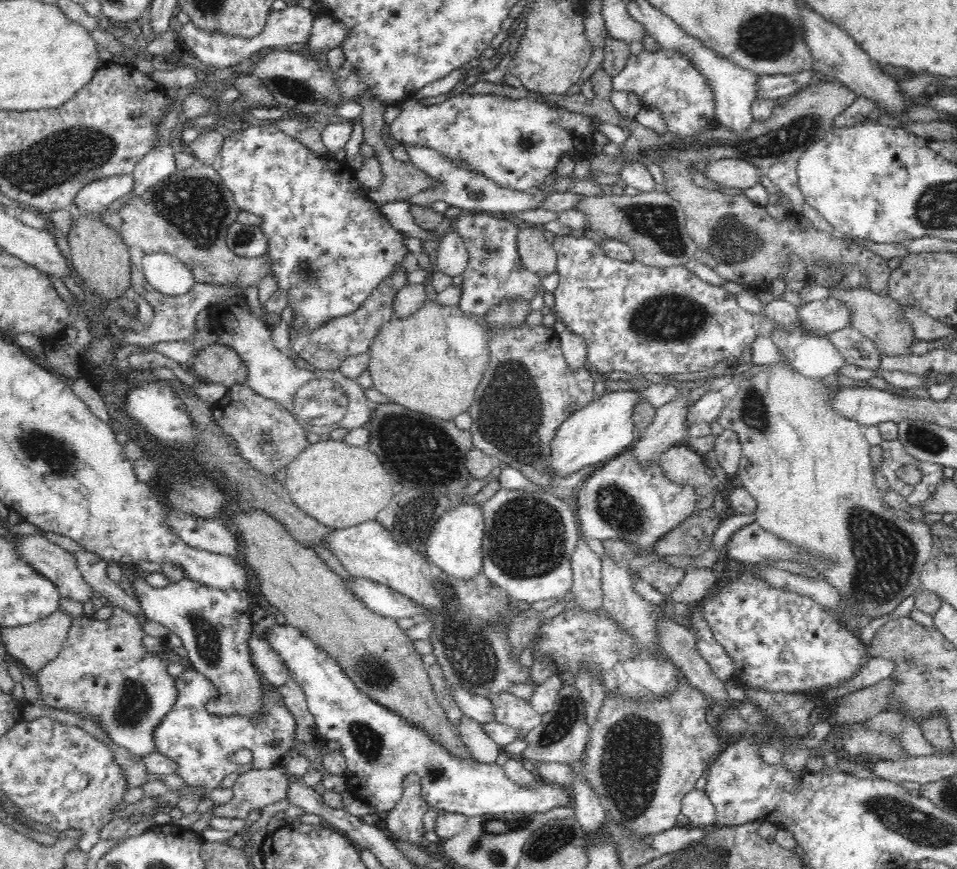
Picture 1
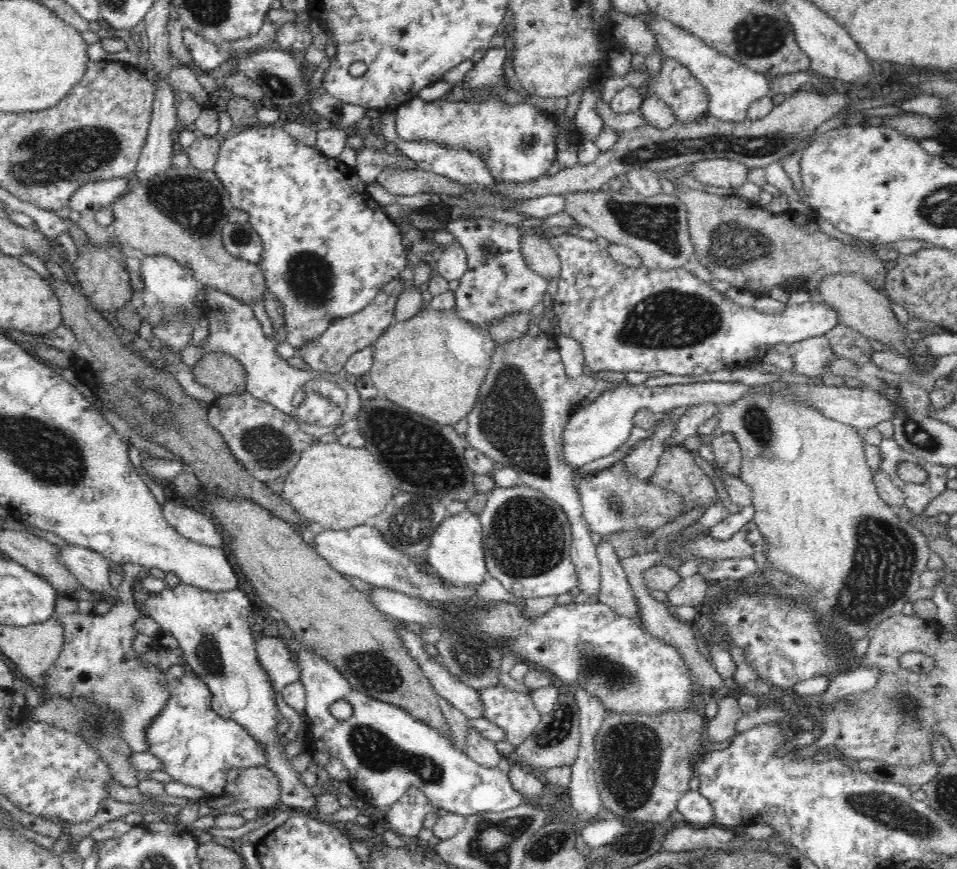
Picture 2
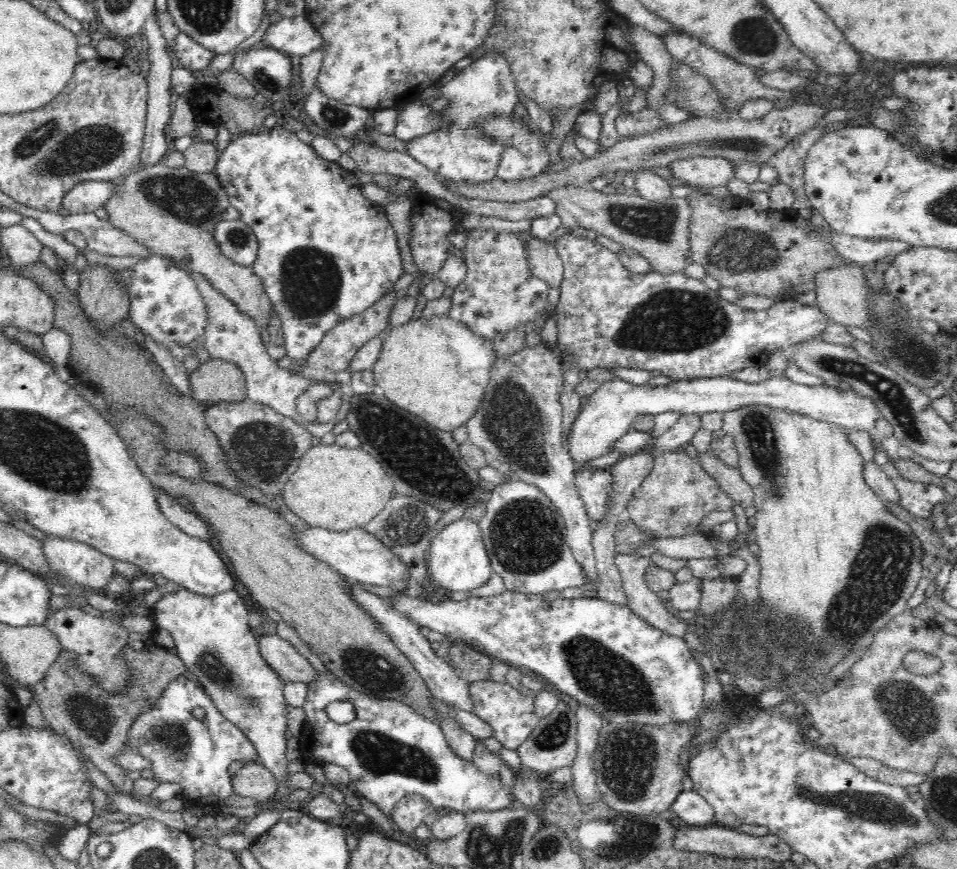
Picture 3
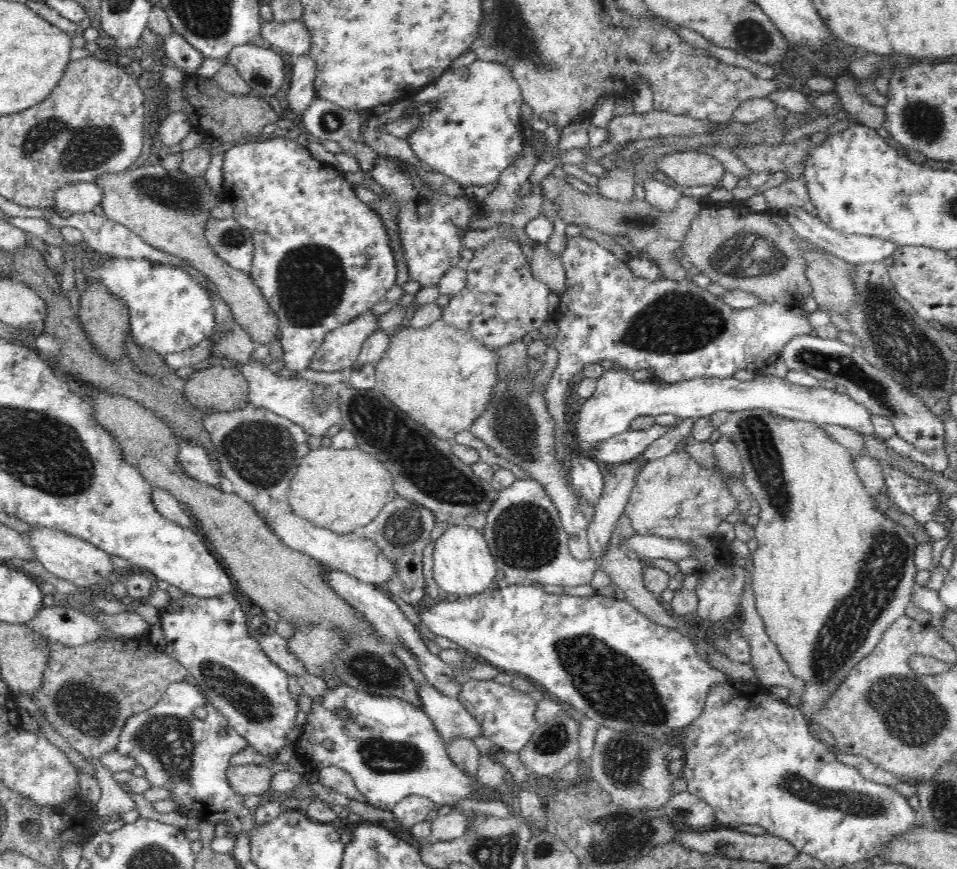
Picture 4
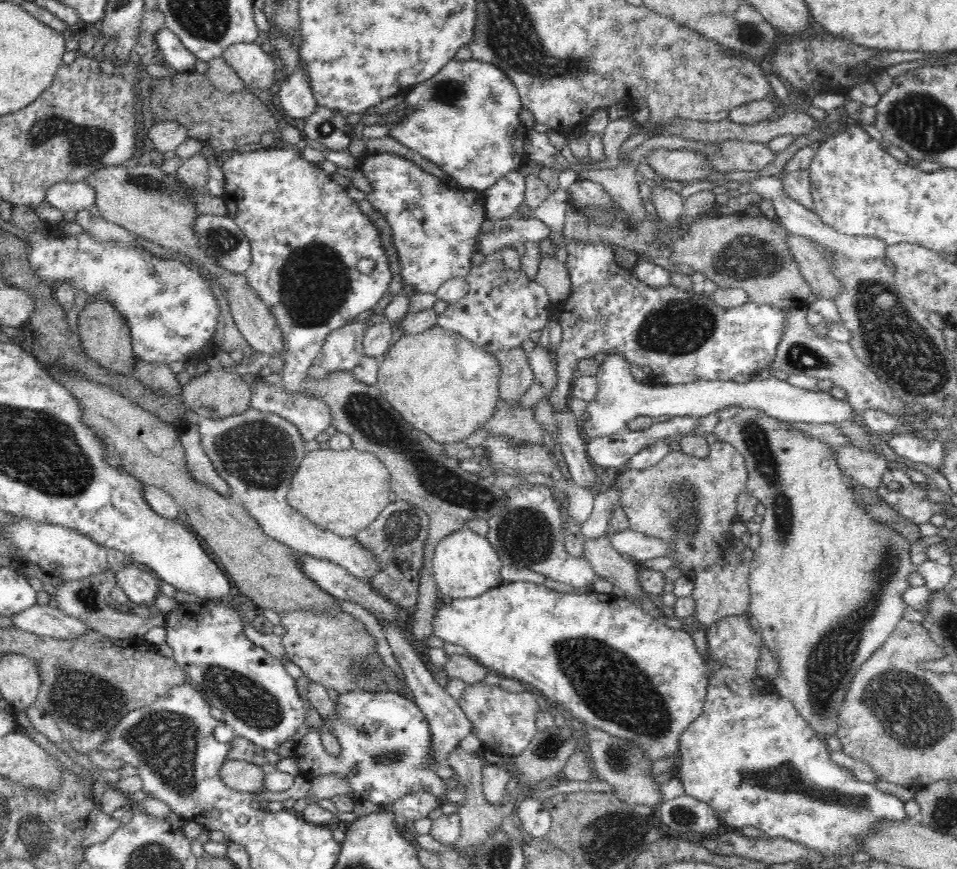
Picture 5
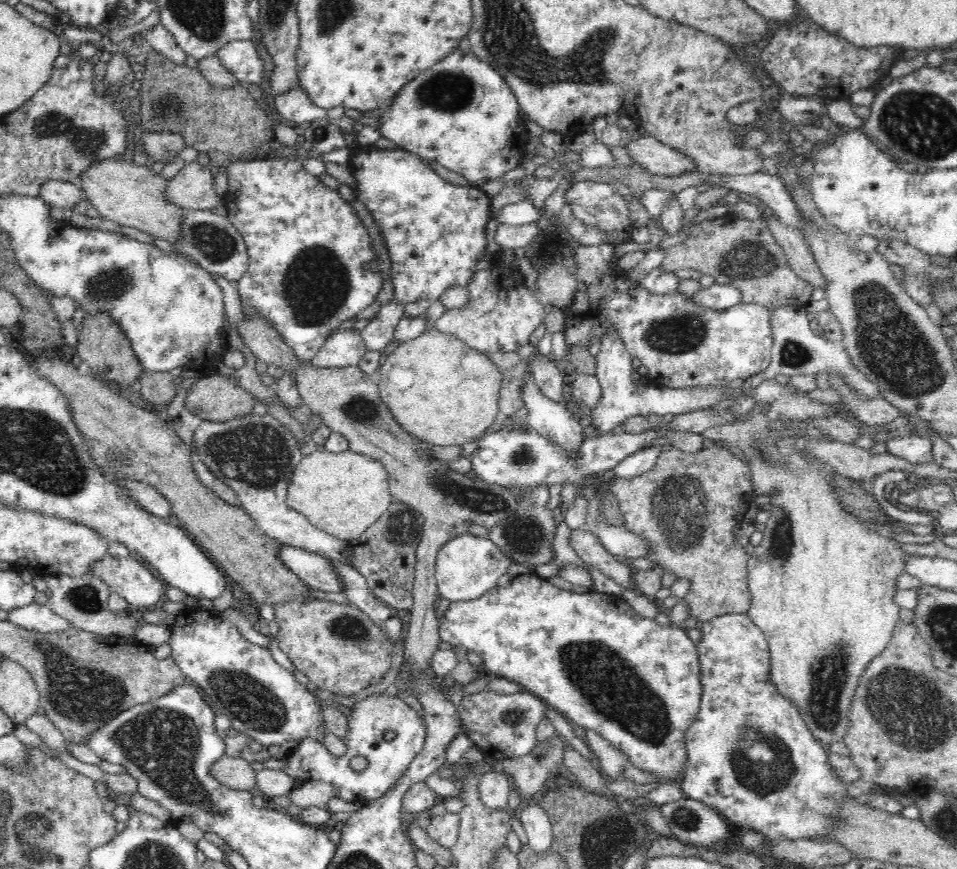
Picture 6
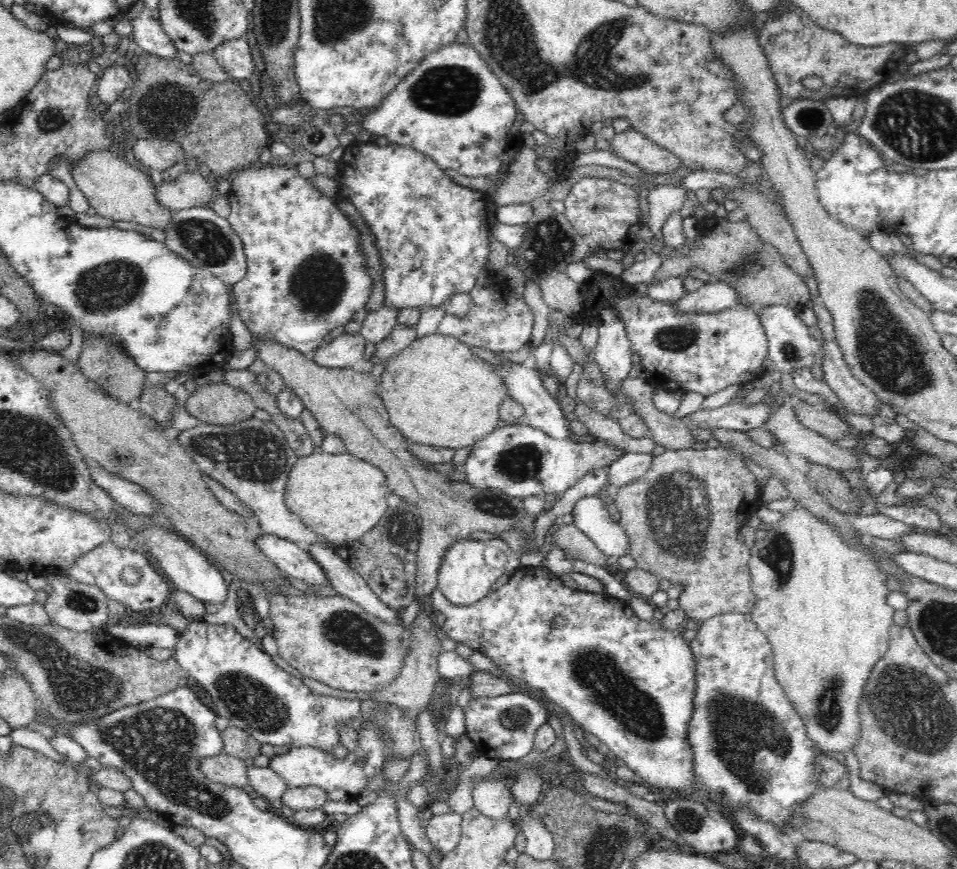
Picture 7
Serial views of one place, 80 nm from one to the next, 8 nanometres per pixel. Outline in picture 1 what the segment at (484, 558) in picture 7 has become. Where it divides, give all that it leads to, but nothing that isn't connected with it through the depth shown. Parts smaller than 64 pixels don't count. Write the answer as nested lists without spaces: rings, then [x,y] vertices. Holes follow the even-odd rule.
[[[461,503],[448,509],[432,526],[432,532],[425,542],[424,553],[429,562],[460,579],[469,579],[481,572],[483,567],[483,540],[486,529],[483,505]]]

